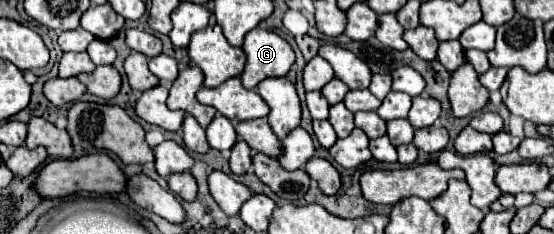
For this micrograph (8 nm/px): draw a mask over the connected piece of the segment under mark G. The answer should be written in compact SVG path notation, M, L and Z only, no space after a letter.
M254 28L246 34L242 50L246 52L246 66L240 74L244 88L256 88L258 82L272 76L286 76L294 64L292 46L272 30Z

